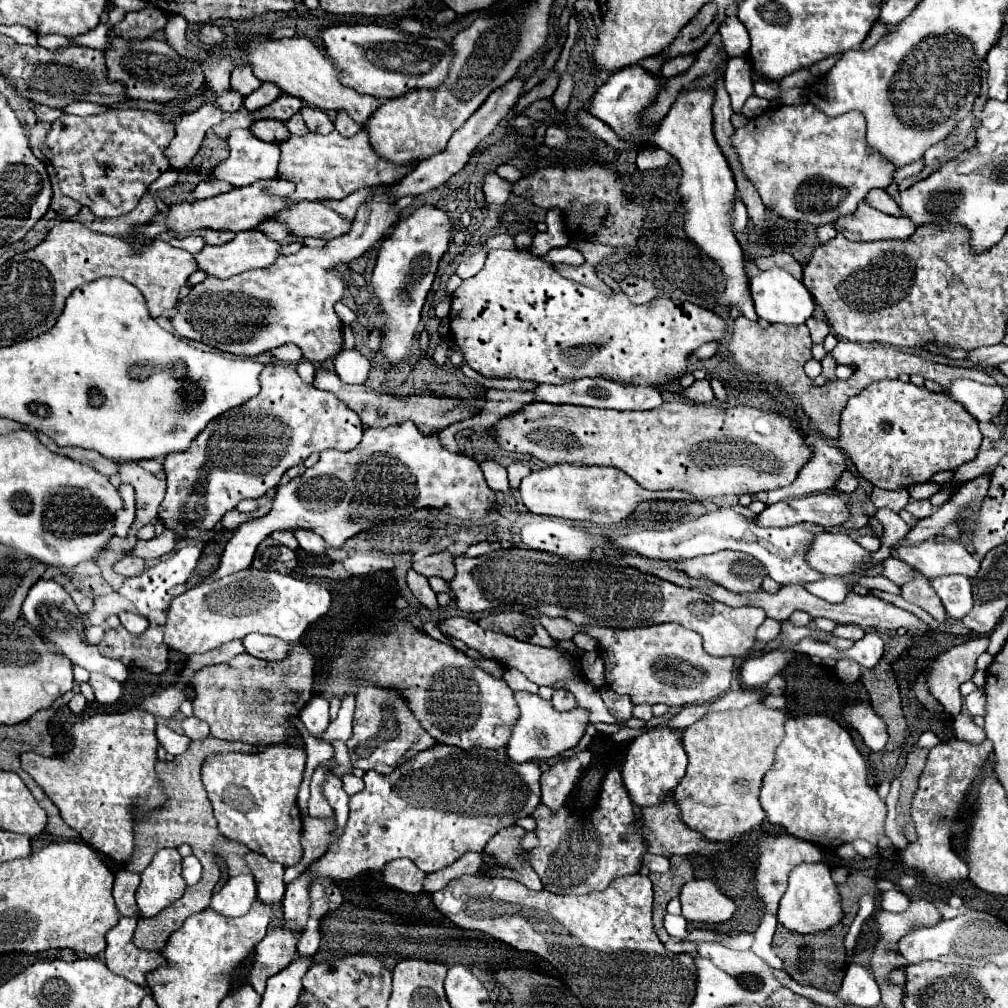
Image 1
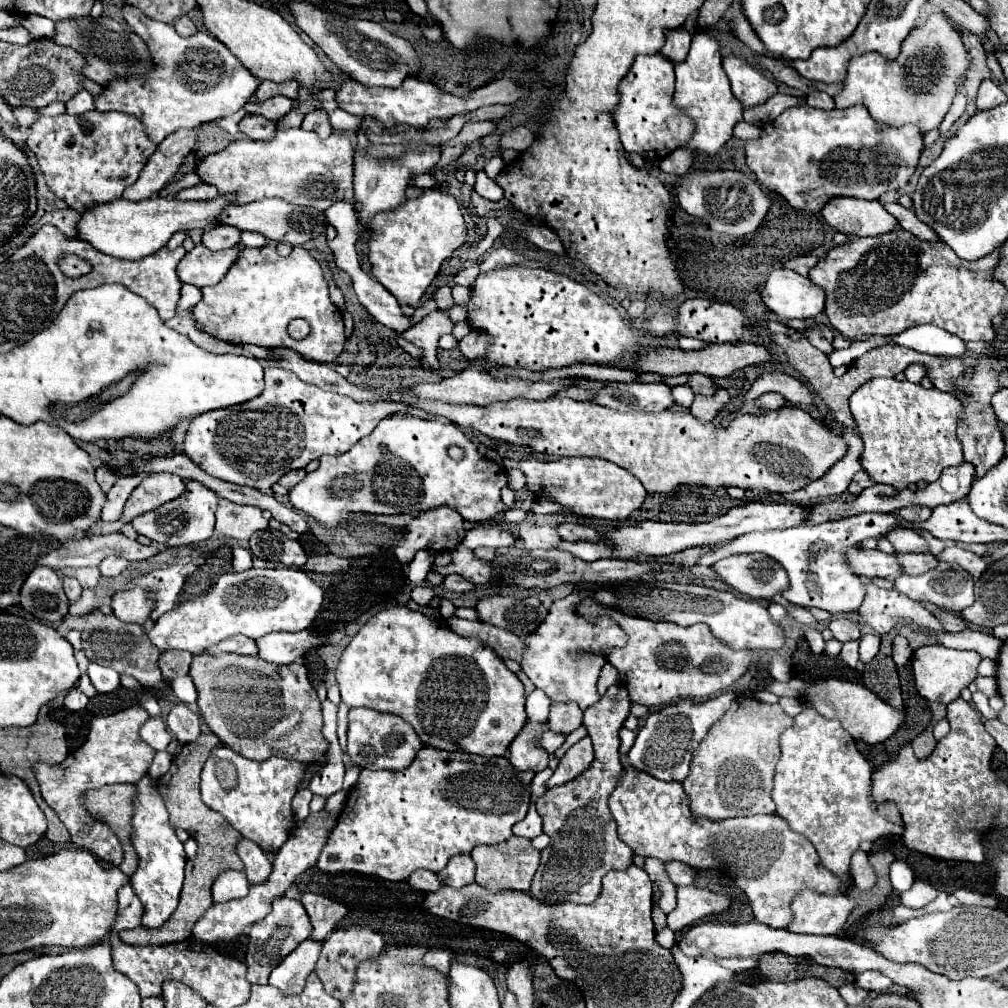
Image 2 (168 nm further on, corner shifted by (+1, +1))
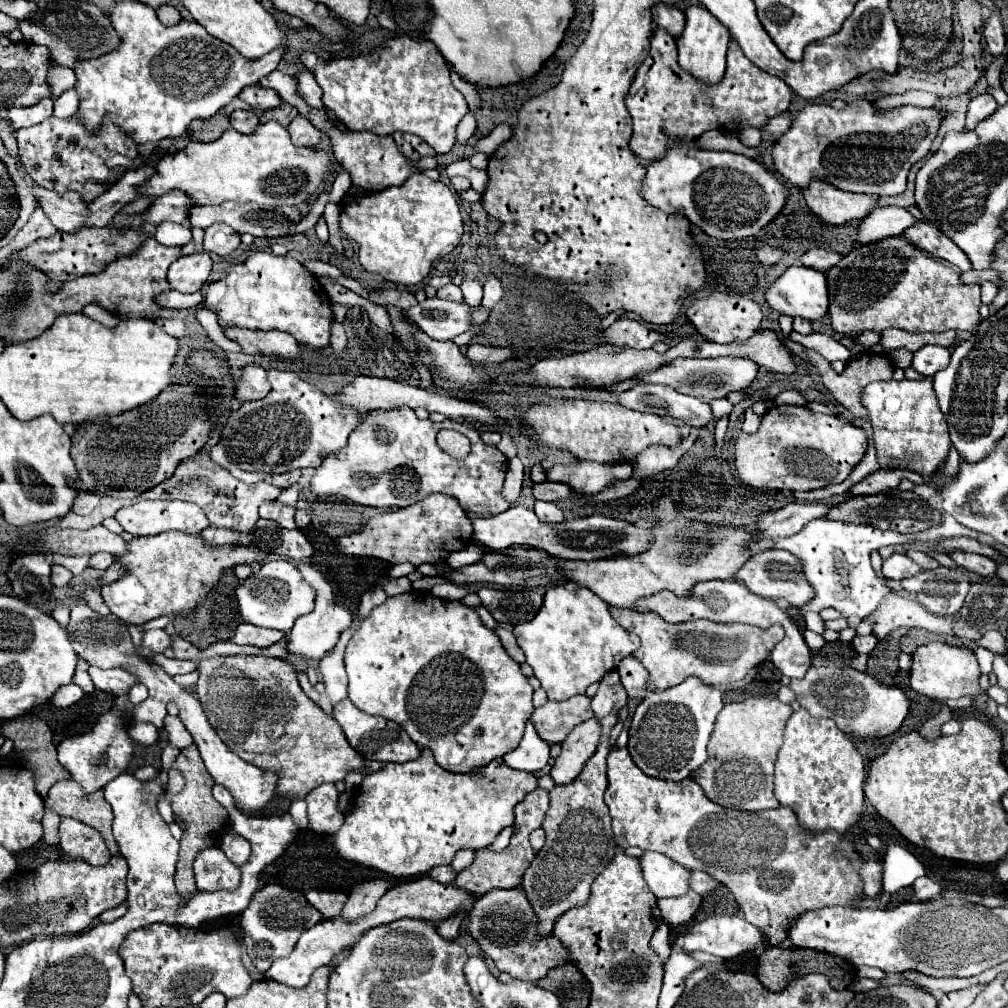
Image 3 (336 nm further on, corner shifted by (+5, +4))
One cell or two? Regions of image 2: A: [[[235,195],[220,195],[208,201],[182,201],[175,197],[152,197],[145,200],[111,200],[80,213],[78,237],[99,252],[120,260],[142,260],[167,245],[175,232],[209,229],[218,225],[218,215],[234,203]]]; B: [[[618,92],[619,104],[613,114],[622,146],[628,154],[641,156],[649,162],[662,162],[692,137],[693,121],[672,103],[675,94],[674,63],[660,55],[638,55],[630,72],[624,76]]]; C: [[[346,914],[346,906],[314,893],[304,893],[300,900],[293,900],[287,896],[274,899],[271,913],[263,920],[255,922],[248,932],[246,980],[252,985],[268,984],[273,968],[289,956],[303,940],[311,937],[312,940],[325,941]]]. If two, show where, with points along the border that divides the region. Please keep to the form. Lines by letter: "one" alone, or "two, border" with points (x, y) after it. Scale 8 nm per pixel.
A: one
B: one
C: two, border (300, 900), (310, 919), (310, 936)

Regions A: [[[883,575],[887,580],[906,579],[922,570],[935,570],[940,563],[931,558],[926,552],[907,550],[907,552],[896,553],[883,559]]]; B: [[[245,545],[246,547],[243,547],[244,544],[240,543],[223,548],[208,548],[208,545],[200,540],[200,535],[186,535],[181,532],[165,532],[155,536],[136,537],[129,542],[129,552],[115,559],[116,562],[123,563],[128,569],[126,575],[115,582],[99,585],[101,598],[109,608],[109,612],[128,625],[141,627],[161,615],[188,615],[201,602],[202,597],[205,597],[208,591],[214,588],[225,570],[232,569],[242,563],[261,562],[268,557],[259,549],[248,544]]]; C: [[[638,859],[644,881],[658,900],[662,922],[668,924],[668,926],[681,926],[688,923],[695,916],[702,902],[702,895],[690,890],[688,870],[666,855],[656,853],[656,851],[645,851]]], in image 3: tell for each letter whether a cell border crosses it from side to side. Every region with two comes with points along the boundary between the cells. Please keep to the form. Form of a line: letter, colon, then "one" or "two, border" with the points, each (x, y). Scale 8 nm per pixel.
A: two, border (903, 554), (906, 554), (921, 570)
B: one
C: two, border (689, 890), (679, 896), (657, 899)

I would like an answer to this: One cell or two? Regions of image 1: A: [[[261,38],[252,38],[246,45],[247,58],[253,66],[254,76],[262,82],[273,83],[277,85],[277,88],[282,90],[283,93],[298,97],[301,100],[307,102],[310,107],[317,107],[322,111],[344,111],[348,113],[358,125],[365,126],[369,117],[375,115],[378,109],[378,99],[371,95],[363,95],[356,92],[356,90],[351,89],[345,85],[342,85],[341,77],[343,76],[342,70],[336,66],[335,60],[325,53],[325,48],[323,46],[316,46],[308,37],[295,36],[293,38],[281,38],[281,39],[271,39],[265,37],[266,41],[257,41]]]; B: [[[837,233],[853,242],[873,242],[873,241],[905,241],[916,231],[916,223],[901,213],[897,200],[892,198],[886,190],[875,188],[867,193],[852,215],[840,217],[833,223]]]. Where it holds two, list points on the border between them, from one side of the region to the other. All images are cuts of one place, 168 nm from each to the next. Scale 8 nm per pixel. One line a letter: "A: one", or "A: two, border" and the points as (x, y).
A: one
B: two, border (862, 200), (865, 200), (882, 212), (897, 215), (903, 214)

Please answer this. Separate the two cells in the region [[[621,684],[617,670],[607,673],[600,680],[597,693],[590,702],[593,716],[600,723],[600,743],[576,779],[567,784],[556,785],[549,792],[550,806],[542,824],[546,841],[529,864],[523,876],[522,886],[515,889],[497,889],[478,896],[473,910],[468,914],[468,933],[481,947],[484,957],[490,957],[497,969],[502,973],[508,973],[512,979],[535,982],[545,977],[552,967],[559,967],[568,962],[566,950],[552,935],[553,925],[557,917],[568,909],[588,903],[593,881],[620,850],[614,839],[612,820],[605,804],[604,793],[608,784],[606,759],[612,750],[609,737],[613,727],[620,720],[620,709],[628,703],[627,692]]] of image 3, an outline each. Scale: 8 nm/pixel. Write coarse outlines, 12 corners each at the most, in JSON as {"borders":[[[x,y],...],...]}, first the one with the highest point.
{"borders":[[[617,670],[590,702],[597,750],[549,792],[522,889],[538,938],[588,903],[620,850],[604,793],[628,703]],[[522,886],[478,896],[468,933],[497,969],[535,982],[568,962],[538,938]]]}

